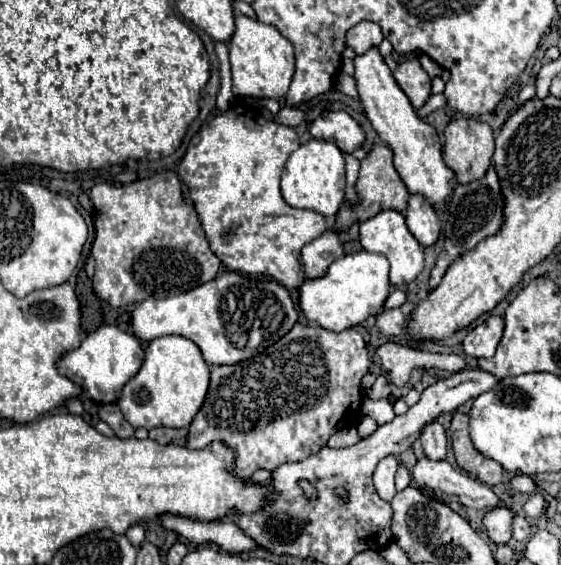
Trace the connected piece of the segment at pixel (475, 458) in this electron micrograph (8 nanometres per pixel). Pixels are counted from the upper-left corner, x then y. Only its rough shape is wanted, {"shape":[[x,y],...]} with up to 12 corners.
{"shape":[[468,415],[452,417],[456,463],[470,477],[496,485],[502,467],[482,455],[468,437]]}

